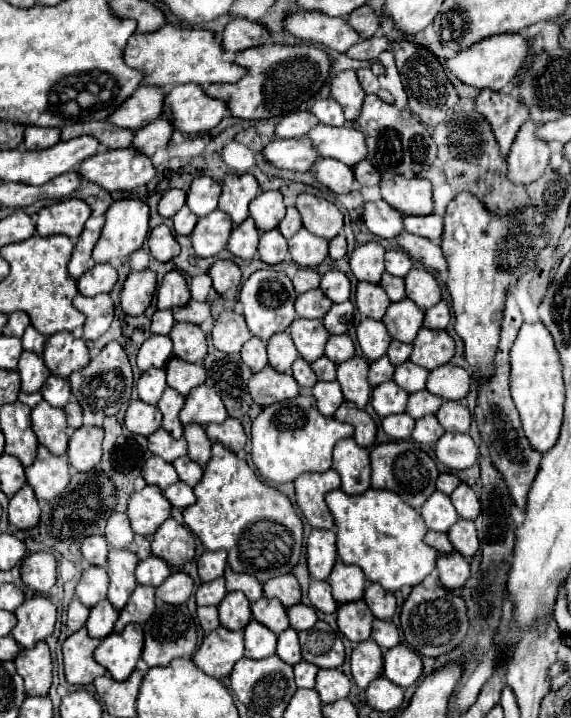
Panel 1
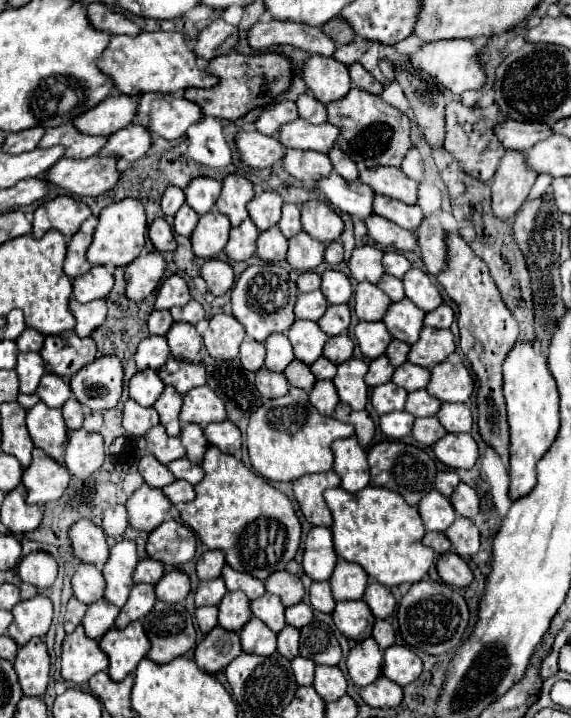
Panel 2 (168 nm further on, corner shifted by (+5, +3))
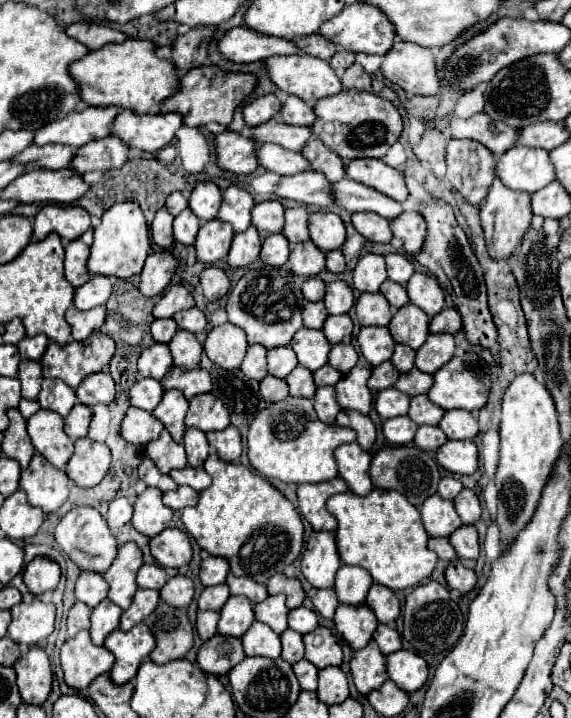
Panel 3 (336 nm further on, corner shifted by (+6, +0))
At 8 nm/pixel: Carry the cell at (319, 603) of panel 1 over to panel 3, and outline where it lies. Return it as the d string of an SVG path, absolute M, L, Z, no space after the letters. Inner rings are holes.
M332 588L326 590L318 590L318 594L312 598L312 604L316 608L316 612L324 618L334 618L334 612L338 608L338 598L336 592Z

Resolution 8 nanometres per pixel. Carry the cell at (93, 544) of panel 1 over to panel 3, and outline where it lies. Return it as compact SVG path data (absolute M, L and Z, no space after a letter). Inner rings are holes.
M76 506L74 510L70 510L56 526L54 538L58 542L58 546L64 550L64 554L82 570L92 570L92 572L100 572L104 574L112 560L118 554L118 540L116 536L110 532L104 516L90 508L90 506Z

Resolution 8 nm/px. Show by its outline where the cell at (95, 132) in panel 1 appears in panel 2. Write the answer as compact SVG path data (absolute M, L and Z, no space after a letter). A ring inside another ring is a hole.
M61 125L47 129L45 139L41 139L41 147L53 147L53 145L63 145L67 147L67 157L73 159L87 159L93 157L101 151L101 147L107 143L107 137L95 137L81 133L75 125Z

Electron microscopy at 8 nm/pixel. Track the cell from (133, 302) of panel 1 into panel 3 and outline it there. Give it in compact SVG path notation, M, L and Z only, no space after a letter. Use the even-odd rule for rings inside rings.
M170 250L152 252L146 258L144 270L140 272L140 292L144 296L162 294L170 286L176 266L178 266L178 258Z

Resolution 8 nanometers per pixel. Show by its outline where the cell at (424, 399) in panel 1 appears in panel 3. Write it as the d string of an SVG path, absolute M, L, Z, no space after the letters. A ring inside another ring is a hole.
M422 394L422 396L414 396L414 398L410 400L410 412L408 412L408 416L410 416L418 426L422 426L422 424L436 426L436 424L442 420L444 410L440 410L440 406L432 404L430 398Z

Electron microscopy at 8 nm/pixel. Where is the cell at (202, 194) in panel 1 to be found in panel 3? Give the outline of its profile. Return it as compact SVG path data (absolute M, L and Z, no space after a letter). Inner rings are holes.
M200 182L190 196L190 210L202 220L214 220L222 202L222 192L214 182Z

